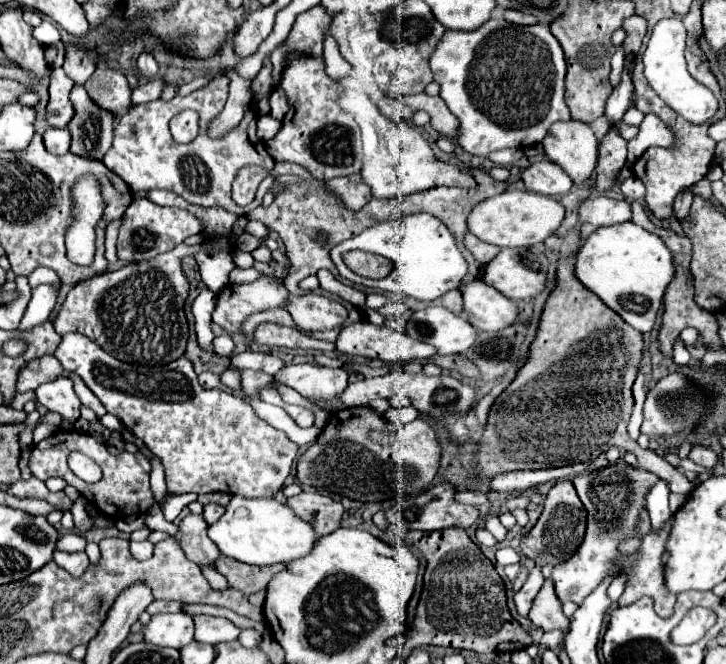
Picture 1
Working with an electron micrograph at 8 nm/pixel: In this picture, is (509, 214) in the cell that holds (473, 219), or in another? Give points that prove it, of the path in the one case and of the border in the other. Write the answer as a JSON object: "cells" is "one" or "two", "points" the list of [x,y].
{"cells":"one","points":[[491,213]]}

